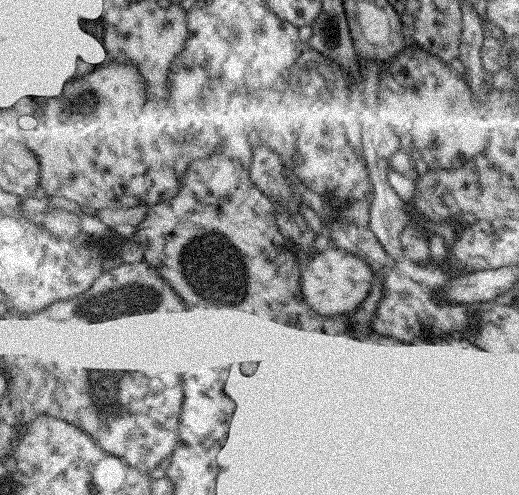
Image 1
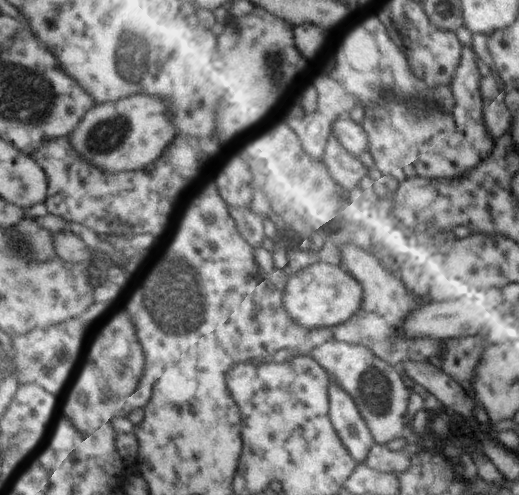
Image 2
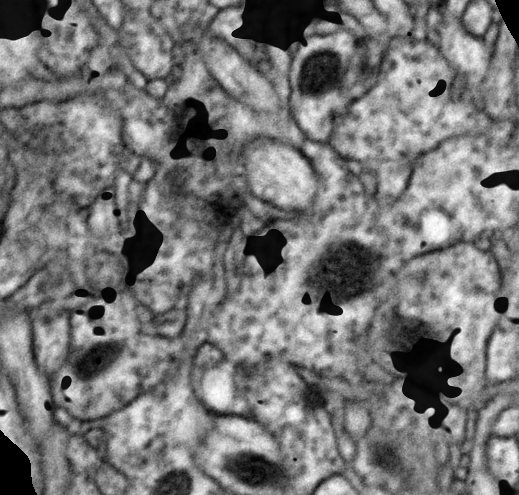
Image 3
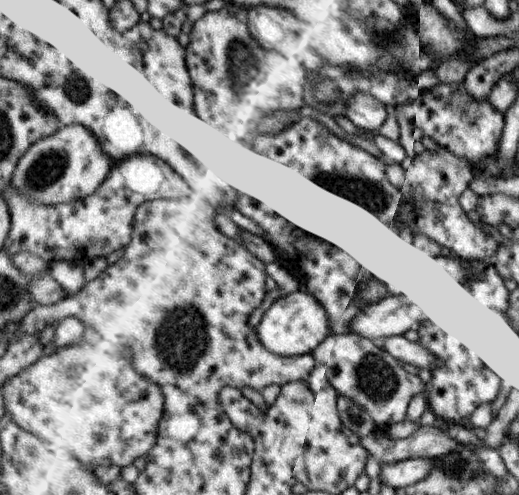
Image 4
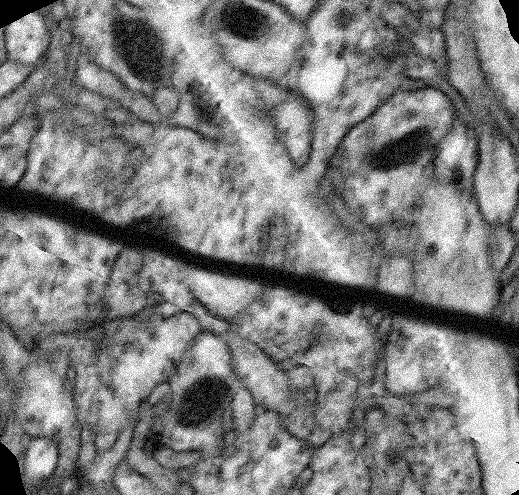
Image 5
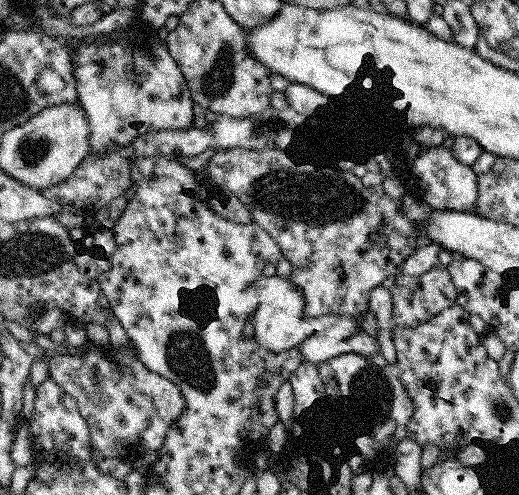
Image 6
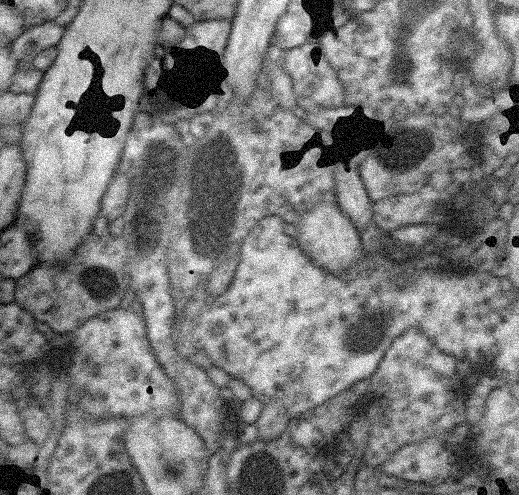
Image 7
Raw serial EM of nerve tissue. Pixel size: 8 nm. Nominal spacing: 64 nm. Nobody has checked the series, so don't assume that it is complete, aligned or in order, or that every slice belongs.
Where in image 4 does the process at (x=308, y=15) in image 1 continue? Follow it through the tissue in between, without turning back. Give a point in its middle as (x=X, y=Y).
(x=275, y=29)

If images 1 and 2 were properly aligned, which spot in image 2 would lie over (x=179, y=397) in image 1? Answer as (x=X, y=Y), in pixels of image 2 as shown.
(x=140, y=369)

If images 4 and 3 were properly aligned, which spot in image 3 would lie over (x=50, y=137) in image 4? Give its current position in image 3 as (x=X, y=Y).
(x=232, y=486)

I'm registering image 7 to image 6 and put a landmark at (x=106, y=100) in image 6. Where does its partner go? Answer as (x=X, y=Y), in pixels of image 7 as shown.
(x=117, y=391)

